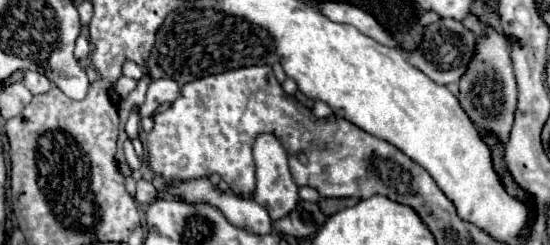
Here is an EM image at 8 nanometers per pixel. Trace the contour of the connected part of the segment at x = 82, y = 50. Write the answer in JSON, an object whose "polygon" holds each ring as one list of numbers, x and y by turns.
{"polygon":[[80,34,80,36,78,36,78,40,76,40,76,48,74,48,74,56,76,56,80,62,86,60,86,58,90,56,90,42,88,42,86,34]]}

